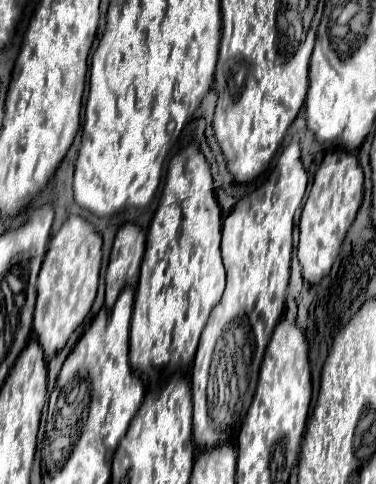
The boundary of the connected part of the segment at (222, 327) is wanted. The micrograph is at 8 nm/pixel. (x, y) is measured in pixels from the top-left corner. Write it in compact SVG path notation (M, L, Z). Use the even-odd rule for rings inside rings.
M290 143L278 157L268 181L248 199L238 201L222 225L222 257L228 283L220 305L202 331L192 365L194 443L212 449L228 443L242 427L252 403L256 381L270 335L284 311L286 285L290 279L292 229L296 209L302 205L308 175L300 161L300 145ZM270 297L270 303L268 303Z

